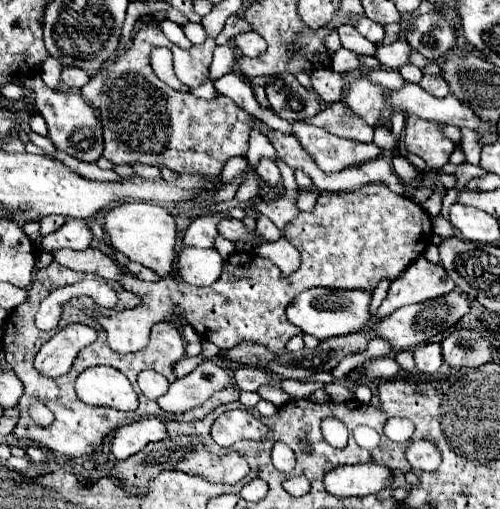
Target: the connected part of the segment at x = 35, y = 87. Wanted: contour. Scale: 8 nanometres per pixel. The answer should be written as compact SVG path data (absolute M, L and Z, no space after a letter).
M32 75L24 79L24 87L34 91L34 103L36 109L40 111L40 115L44 117L46 125L48 125L48 137L54 143L56 149L62 149L66 153L70 153L72 157L80 159L80 161L96 161L102 155L102 125L94 115L94 109L90 107L88 101L84 101L84 97L80 93L72 93L72 91L52 91L50 87L44 85L40 75Z

